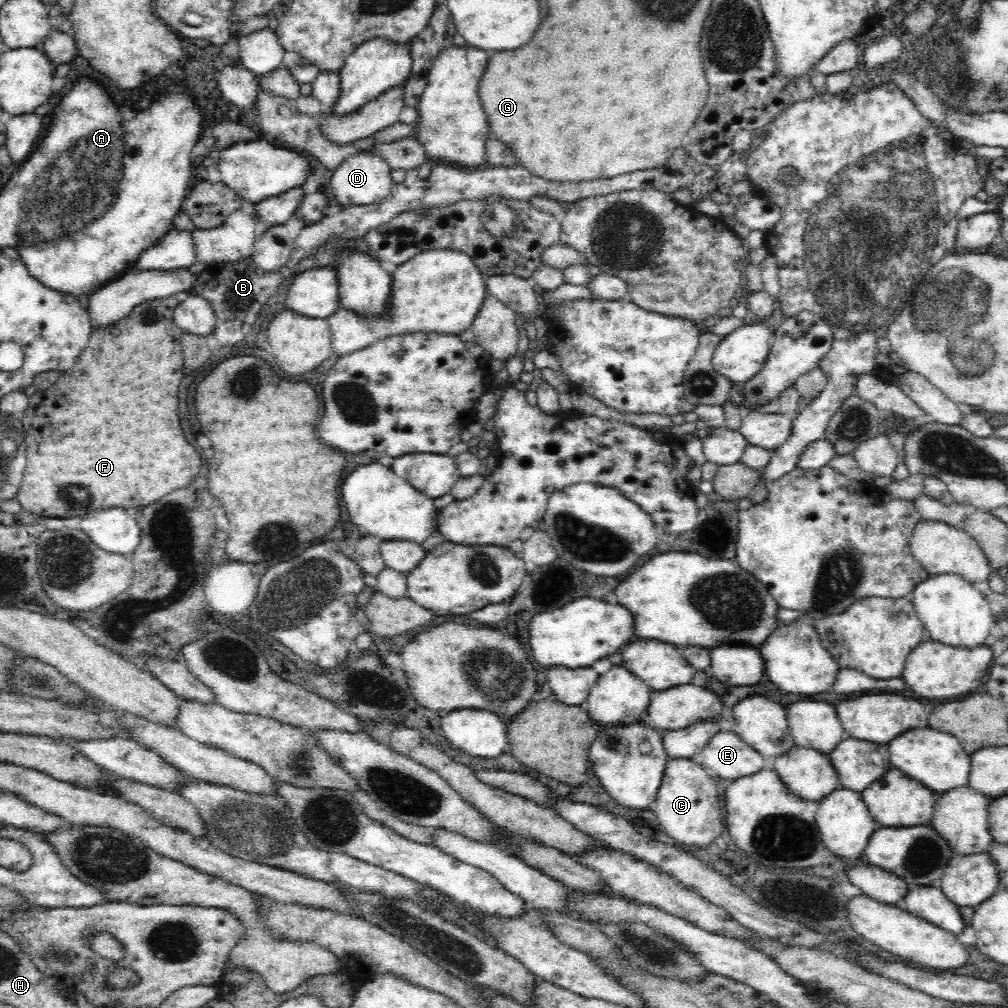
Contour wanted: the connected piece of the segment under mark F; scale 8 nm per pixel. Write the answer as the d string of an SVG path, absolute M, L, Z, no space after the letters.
M175 297L165 299L146 300L132 308L124 318L92 330L86 348L80 352L76 362L63 371L60 379L51 387L37 390L29 396L28 406L20 414L24 427L25 443L27 446L27 465L23 474L21 486L18 488L17 496L14 498L20 507L26 512L46 517L61 517L63 519L72 518L75 514L94 513L102 508L112 508L112 506L122 506L122 508L132 508L132 506L148 506L170 494L172 490L188 486L188 482L194 480L198 470L202 468L200 456L196 450L184 440L184 432L180 428L180 418L178 418L178 384L182 380L183 356L180 346L180 336L183 330L173 319L173 310L179 304Z

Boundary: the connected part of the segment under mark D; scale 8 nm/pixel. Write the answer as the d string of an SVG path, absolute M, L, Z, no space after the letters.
M361 152L343 160L342 164L333 171L329 184L332 187L336 202L344 208L354 205L378 204L391 193L396 185L390 176L392 171L382 157Z

